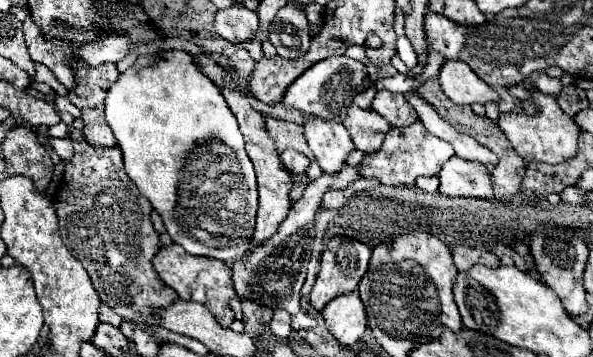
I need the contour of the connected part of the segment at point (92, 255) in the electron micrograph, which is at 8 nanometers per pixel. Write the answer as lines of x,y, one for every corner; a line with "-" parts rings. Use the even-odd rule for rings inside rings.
76,128
70,132
70,140
74,144
74,158
64,164
64,180
54,198
60,236
88,270
100,300
122,320
148,330
156,326
156,312
168,308
178,298
176,292
162,284
152,266
154,252
160,250
158,234
150,222
152,206
126,176
118,146
90,146
82,130
-
144,254
150,254
150,258

